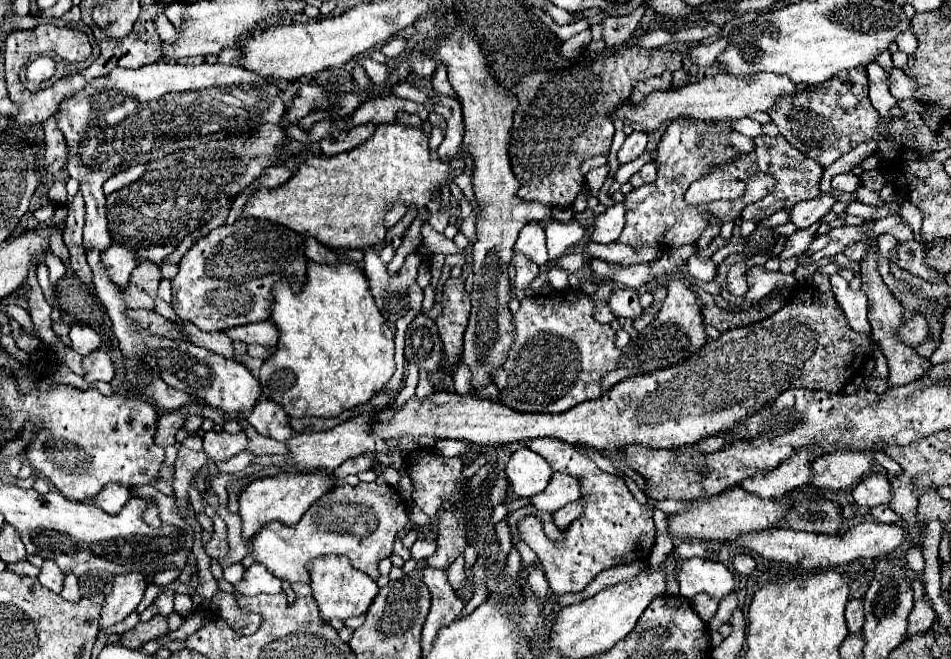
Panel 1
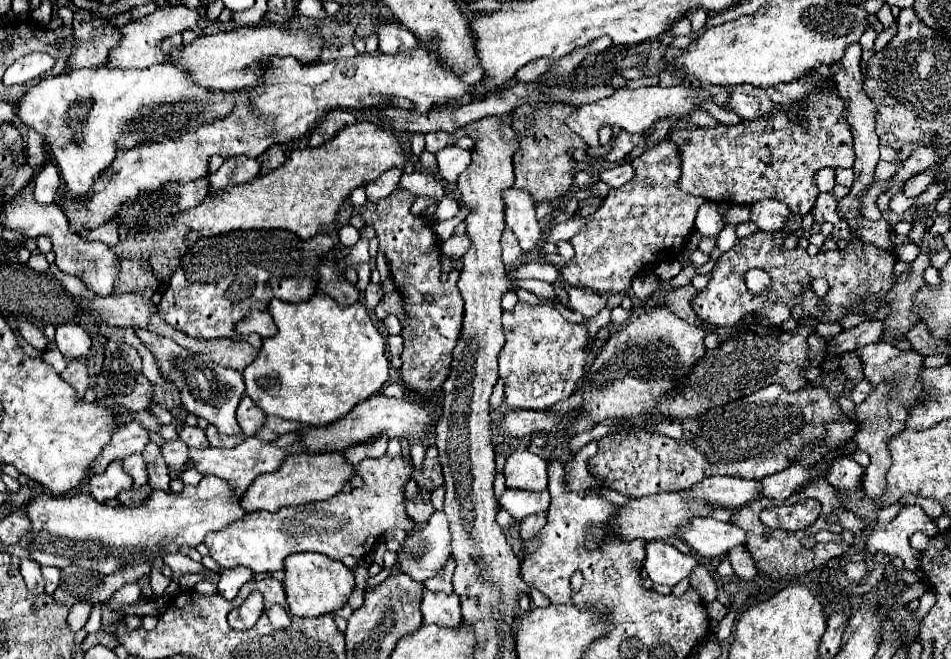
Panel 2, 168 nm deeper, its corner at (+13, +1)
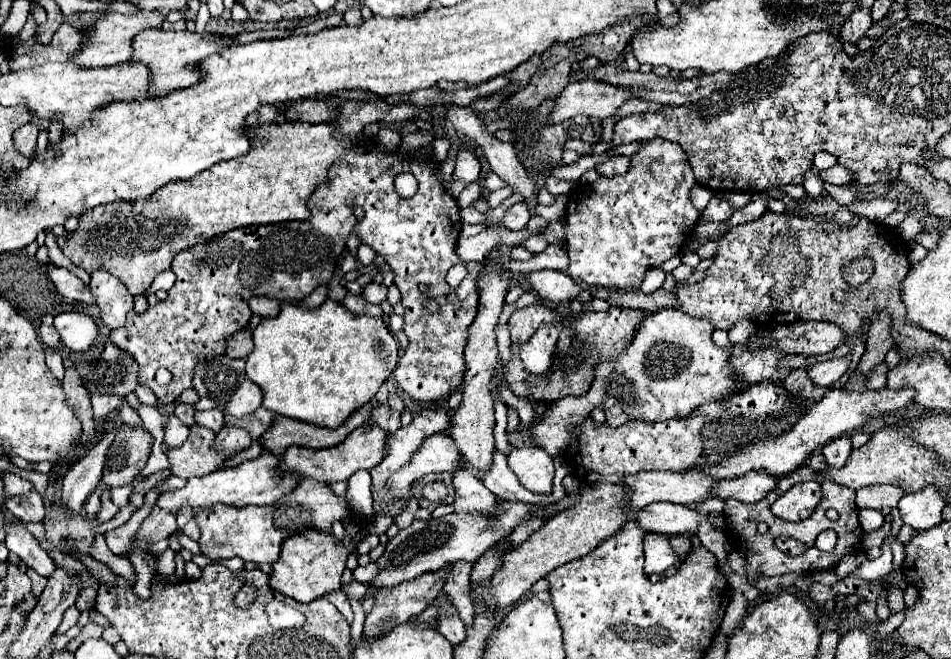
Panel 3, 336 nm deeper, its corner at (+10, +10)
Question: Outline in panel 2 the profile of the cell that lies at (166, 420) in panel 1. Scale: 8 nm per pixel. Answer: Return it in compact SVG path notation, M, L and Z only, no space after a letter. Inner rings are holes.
M138 422L124 424L112 434L112 440L102 448L102 452L96 458L90 472L102 474L112 460L124 458L130 454L140 454L146 444L148 444L148 430L146 428L142 428Z

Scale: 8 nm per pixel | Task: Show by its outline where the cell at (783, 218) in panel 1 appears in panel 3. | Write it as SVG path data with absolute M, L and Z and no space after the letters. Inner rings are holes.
M713 197L707 205L707 209L701 213L701 219L707 221L727 221L733 213L733 205L723 197Z

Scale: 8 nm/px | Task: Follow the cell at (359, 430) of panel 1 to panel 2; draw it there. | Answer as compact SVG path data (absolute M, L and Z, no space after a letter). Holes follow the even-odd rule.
M254 436L244 438L242 444L226 450L226 448L190 448L188 450L188 462L192 462L192 466L202 474L202 476L218 476L226 482L234 482L236 486L236 496L244 494L248 490L248 486L256 480L256 476L266 474L266 472L276 472L280 468L280 464L284 462L284 458L288 456L286 450L276 448L268 442L256 440Z

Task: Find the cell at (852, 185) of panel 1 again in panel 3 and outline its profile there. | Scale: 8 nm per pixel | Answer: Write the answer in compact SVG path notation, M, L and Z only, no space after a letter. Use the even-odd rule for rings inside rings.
M809 171L809 173L807 173L807 177L805 177L805 181L803 181L803 187L805 187L805 191L807 191L807 195L809 195L809 197L819 199L819 197L823 197L825 181L821 179L819 171Z

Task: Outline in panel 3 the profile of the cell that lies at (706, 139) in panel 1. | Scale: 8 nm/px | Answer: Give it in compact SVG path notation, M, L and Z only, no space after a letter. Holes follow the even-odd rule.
M661 137L649 139L631 157L631 169L625 175L599 177L597 183L587 185L585 189L581 189L581 193L569 195L565 217L567 229L565 249L571 263L567 273L575 281L583 281L583 285L597 285L621 291L639 289L645 271L659 267L673 255L679 255L689 243L701 215L701 211L697 211L689 199L689 193L695 185L697 185L695 175L681 147Z

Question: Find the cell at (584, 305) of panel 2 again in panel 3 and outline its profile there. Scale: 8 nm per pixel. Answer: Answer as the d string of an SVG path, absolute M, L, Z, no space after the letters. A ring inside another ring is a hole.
M543 269L543 271L533 271L527 275L533 291L547 299L547 301L573 301L579 297L579 293L583 291L579 283L575 283L567 273L563 271L551 271L551 269Z

